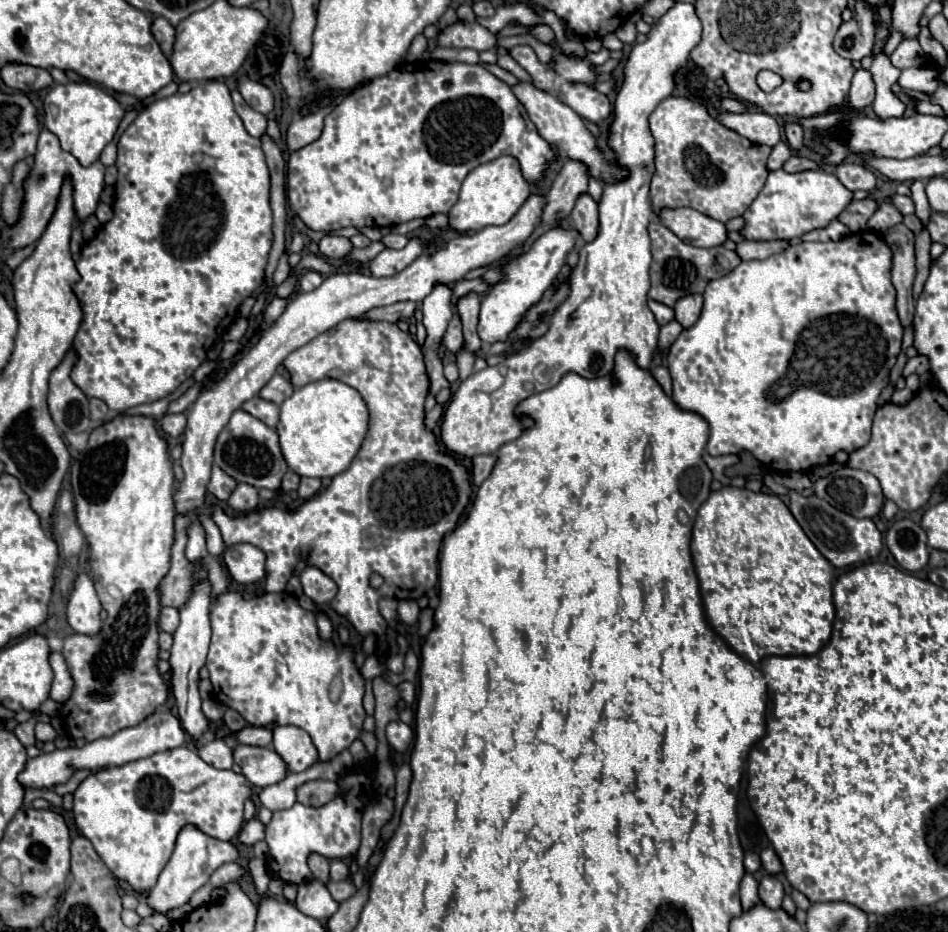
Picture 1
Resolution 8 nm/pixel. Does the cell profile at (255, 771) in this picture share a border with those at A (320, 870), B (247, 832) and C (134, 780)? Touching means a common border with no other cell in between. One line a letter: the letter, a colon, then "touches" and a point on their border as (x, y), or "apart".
A: apart
B: apart
C: touches (247, 780)

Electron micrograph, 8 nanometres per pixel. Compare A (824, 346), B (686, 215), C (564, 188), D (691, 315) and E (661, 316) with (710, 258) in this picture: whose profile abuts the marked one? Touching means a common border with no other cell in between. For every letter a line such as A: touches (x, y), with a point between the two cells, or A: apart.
A: touches (721, 276)
B: touches (680, 238)
C: apart
D: touches (685, 296)
E: touches (660, 302)

